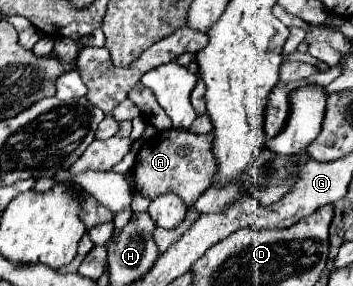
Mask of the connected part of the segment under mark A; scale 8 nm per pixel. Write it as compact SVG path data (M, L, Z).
M175 128L157 132L141 146L131 172L135 178L135 190L141 196L155 200L159 198L159 194L173 192L187 206L191 206L201 196L201 192L209 188L215 174L213 132L203 136L193 134L191 130L175 130Z

